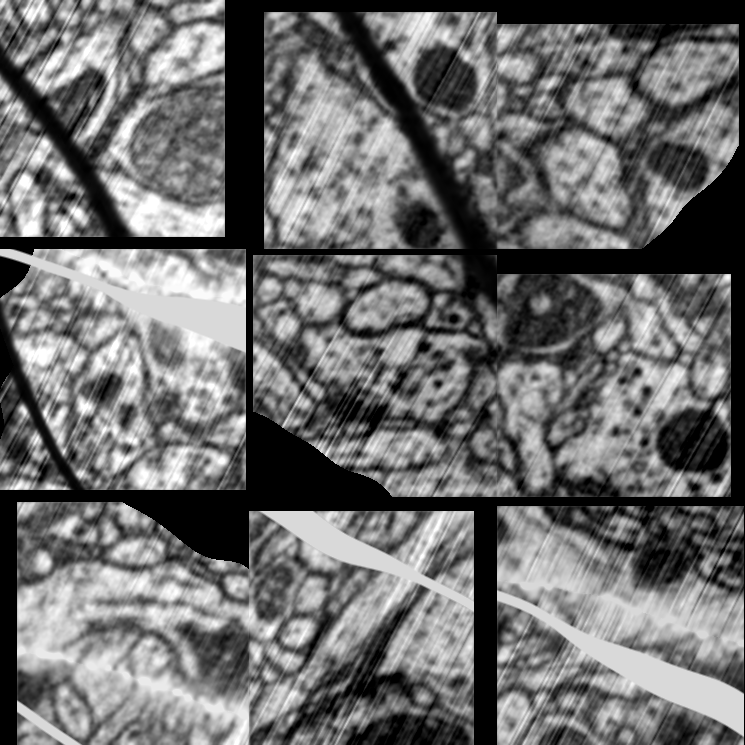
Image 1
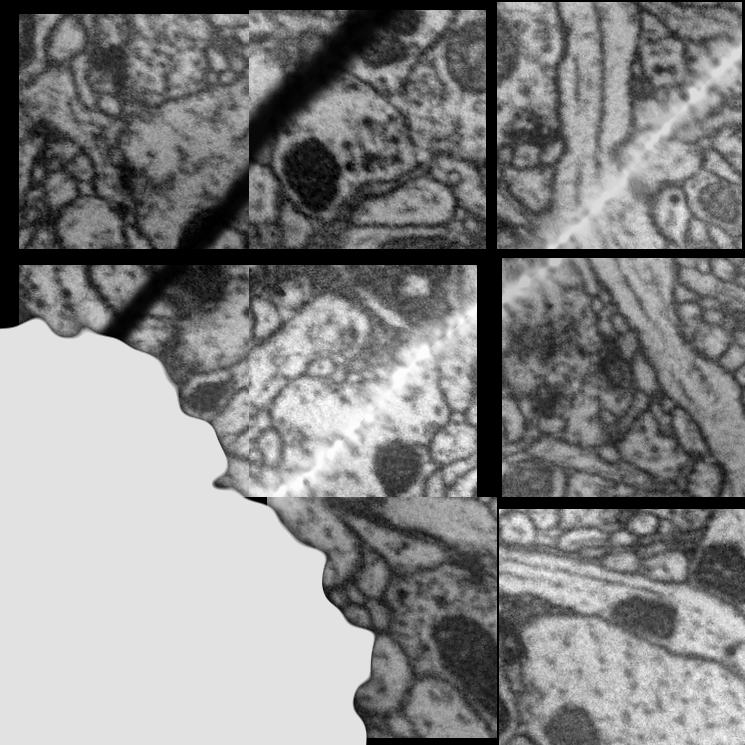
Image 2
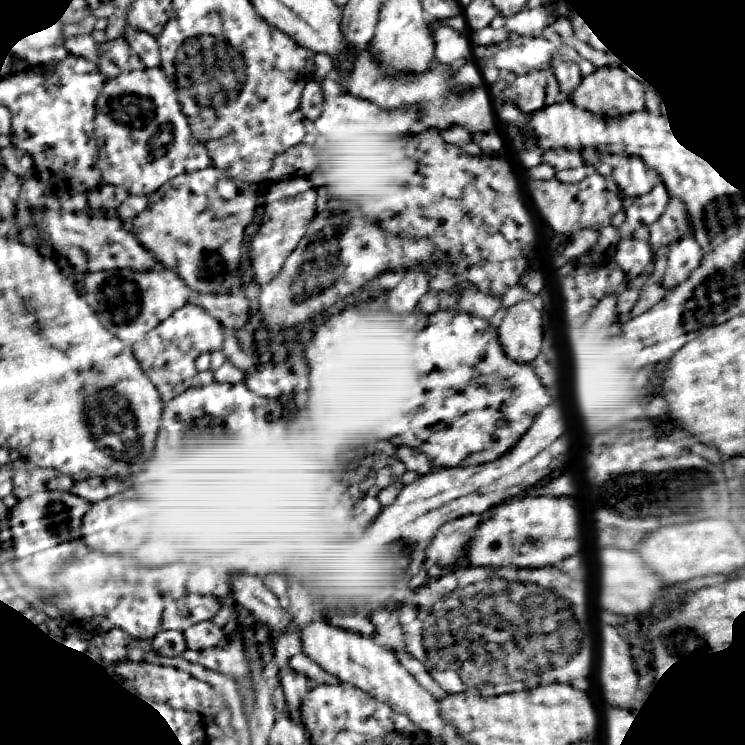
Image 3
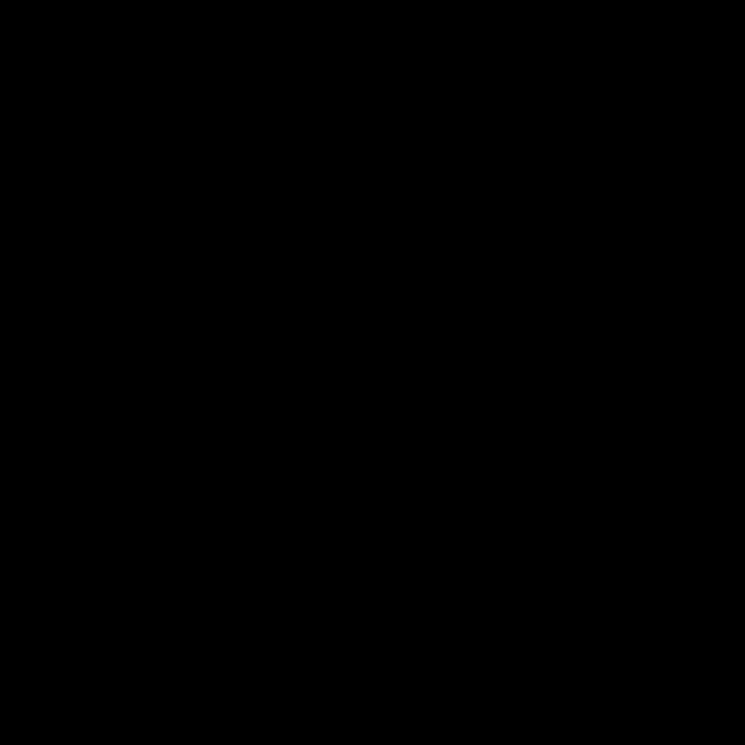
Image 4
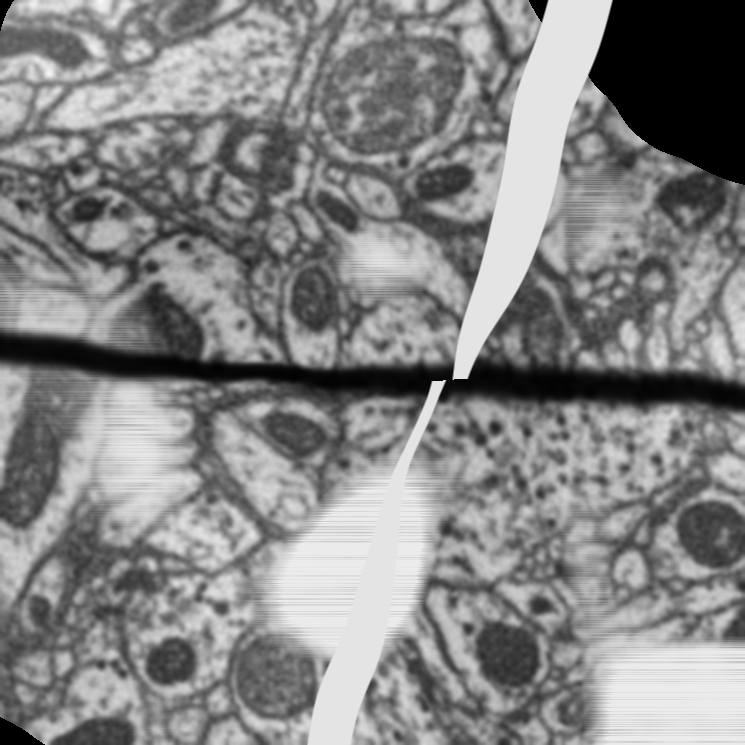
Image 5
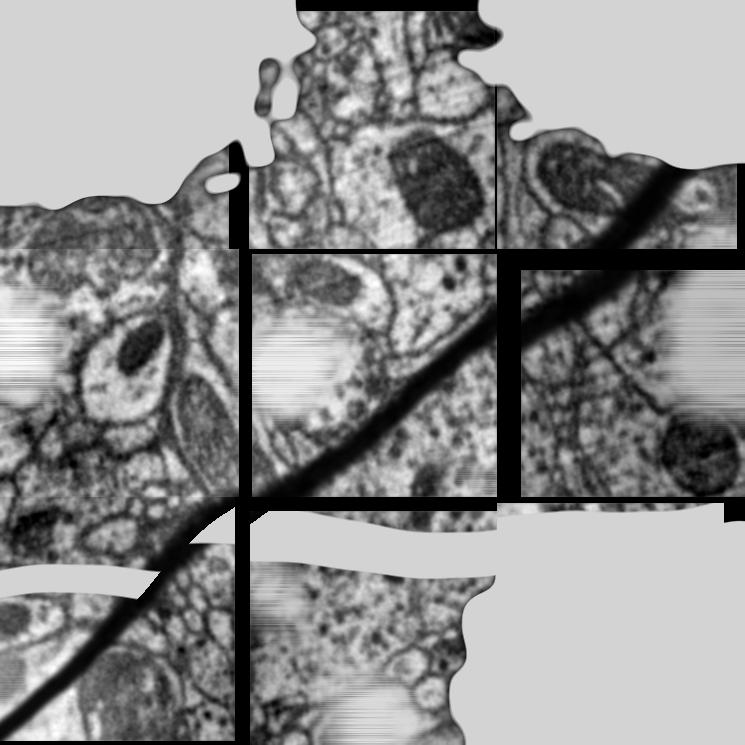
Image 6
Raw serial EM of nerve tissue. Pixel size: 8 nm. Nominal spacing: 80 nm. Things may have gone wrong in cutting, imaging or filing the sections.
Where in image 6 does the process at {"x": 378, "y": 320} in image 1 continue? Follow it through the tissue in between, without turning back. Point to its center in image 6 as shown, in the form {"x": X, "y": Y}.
{"x": 455, "y": 84}

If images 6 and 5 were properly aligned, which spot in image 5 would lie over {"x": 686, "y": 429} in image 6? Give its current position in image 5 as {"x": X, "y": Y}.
{"x": 265, "y": 651}

